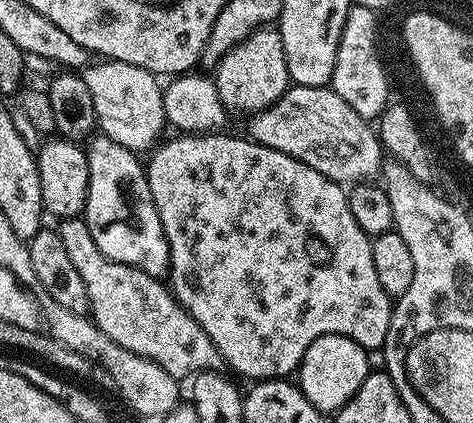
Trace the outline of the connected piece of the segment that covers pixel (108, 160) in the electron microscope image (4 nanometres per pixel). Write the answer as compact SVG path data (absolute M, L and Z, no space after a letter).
M102 134L92 135L85 149L90 180L83 219L98 250L115 263L164 279L171 265L168 241L149 189L146 167L138 153Z

